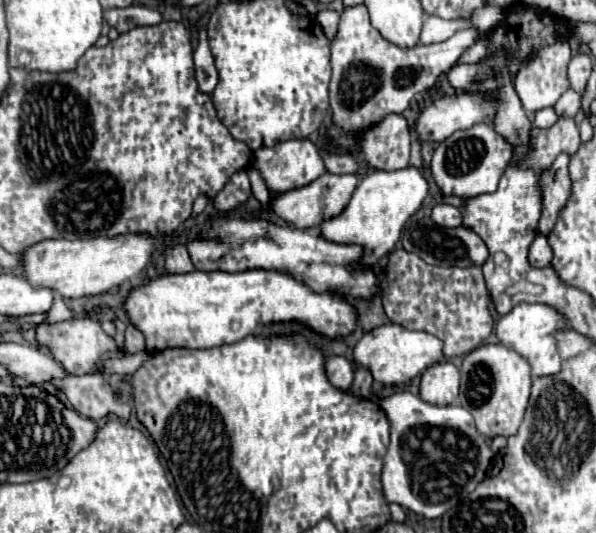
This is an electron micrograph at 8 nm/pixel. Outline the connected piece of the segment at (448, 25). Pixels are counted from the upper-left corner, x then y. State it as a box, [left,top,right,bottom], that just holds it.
[420,16,472,44]

